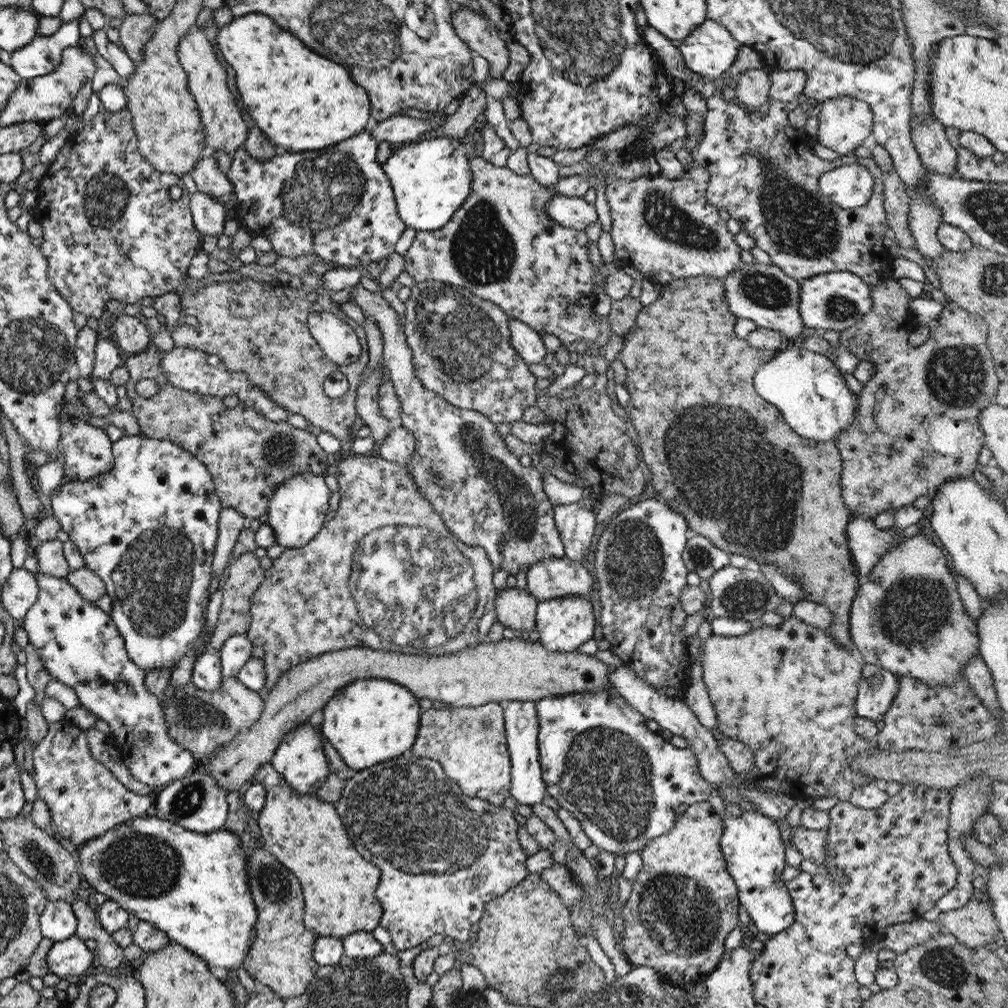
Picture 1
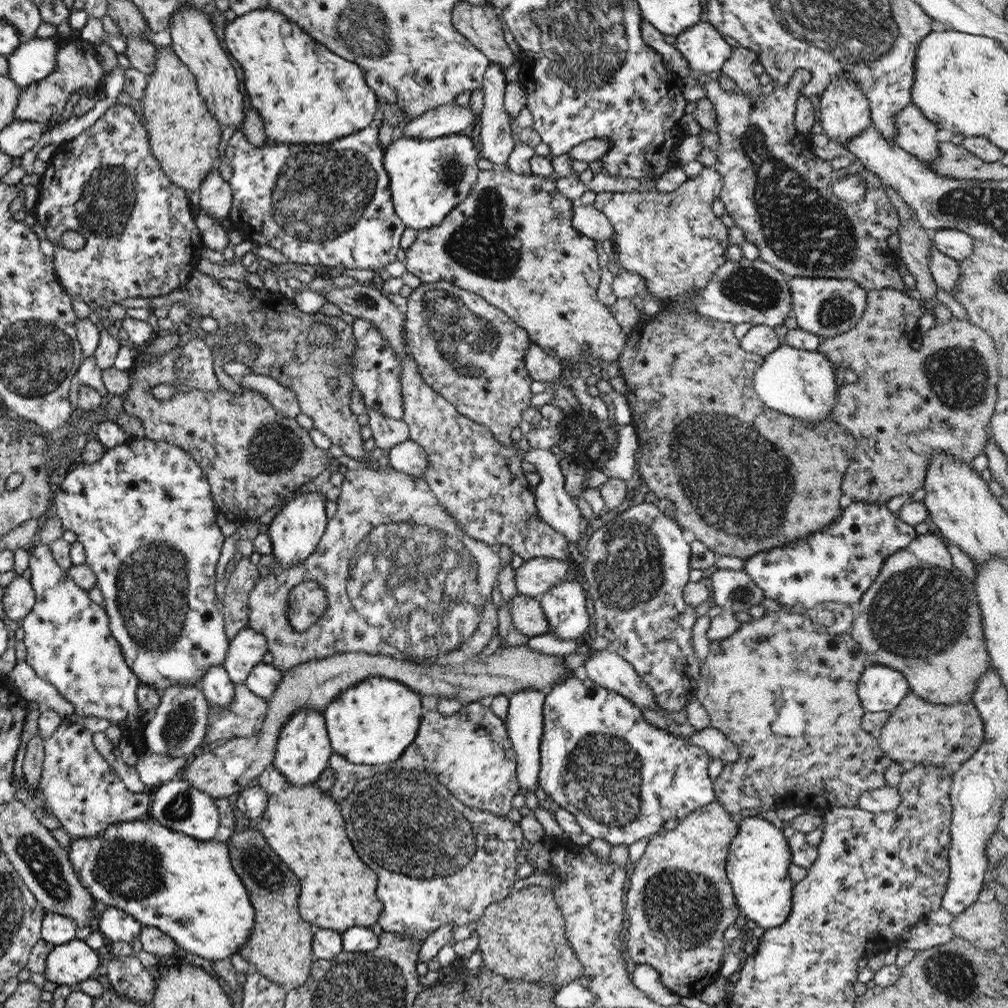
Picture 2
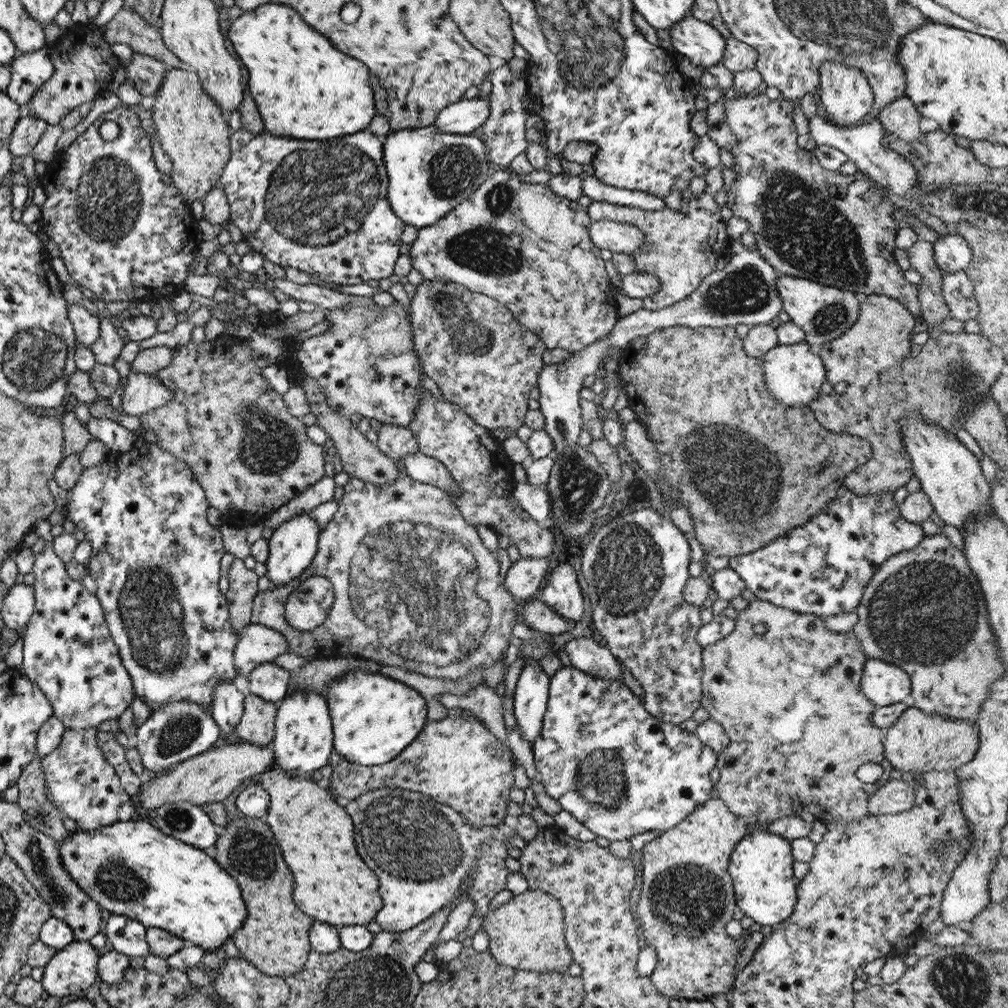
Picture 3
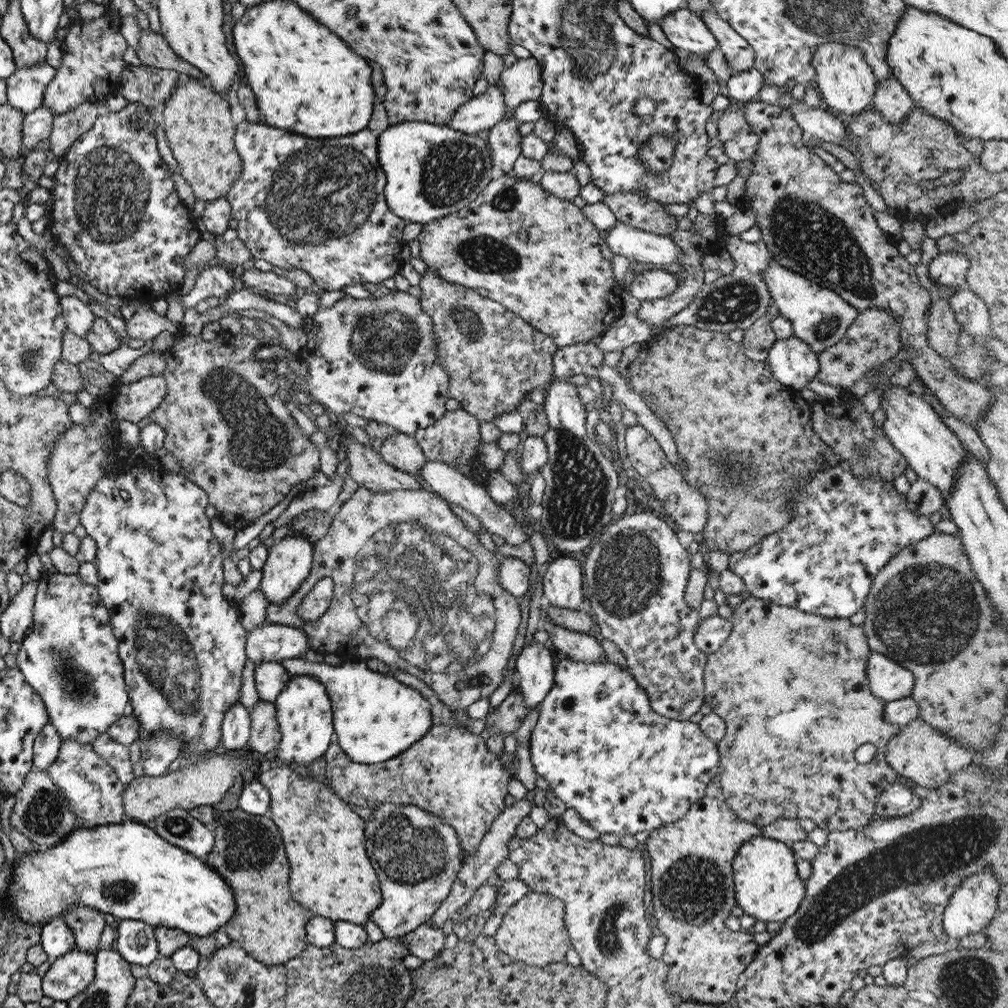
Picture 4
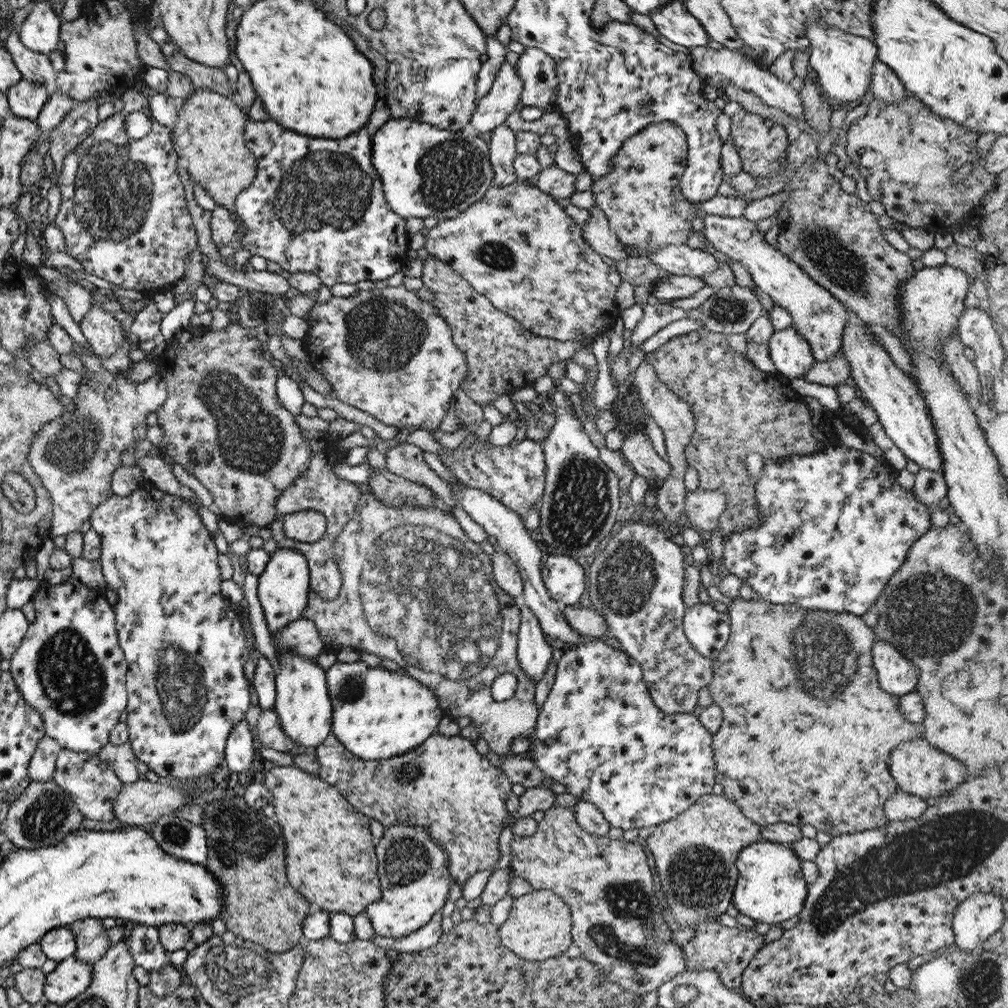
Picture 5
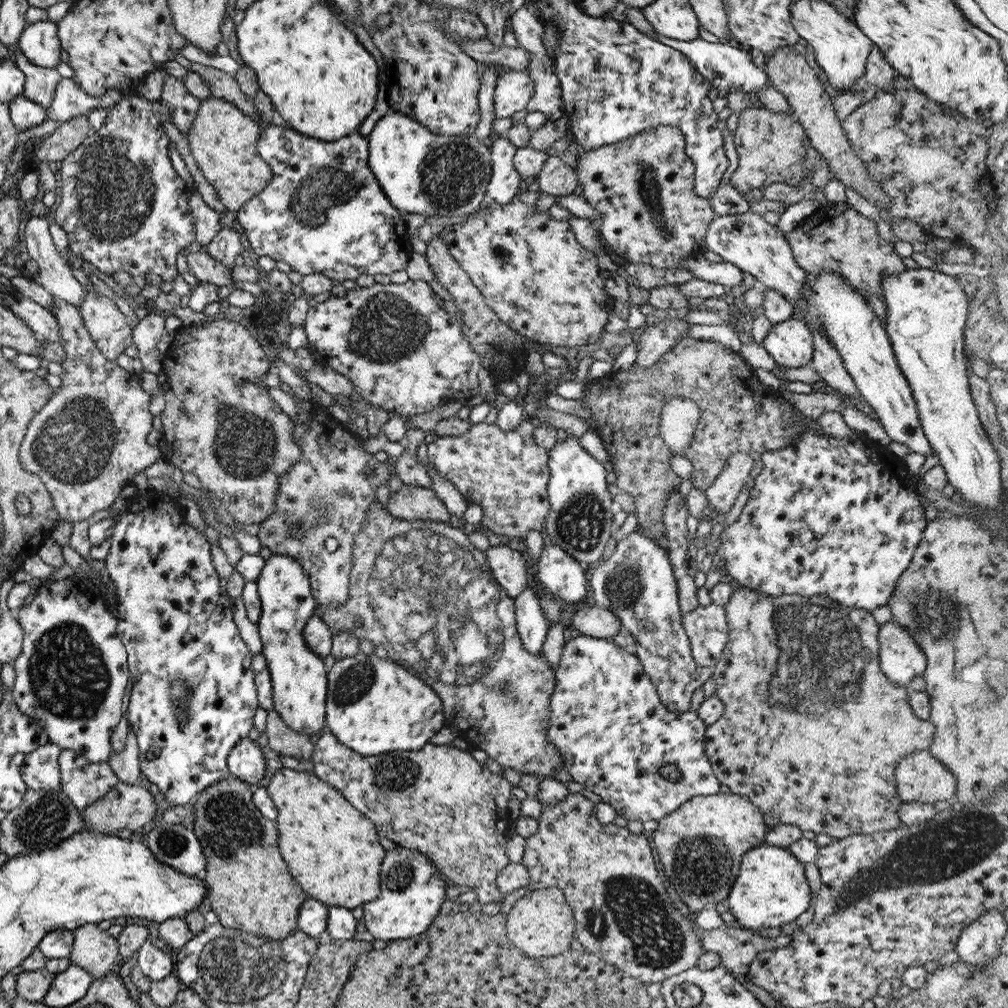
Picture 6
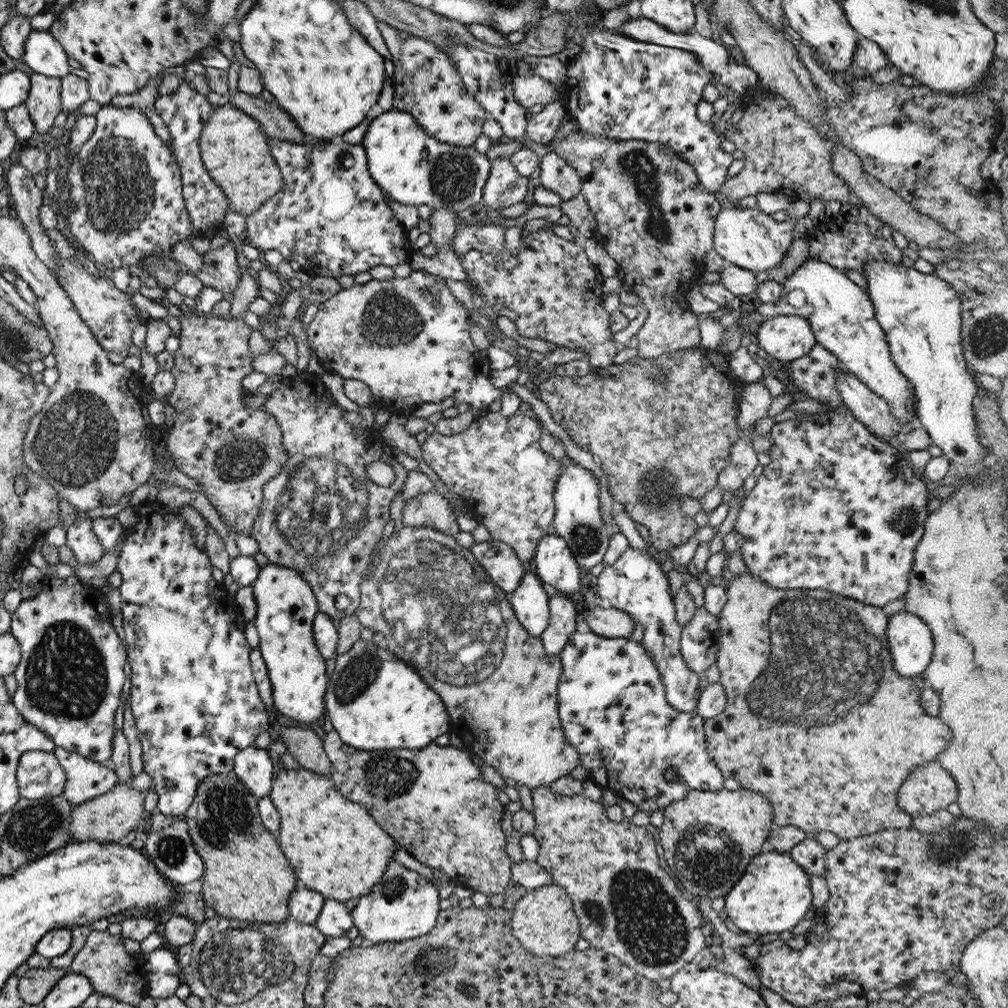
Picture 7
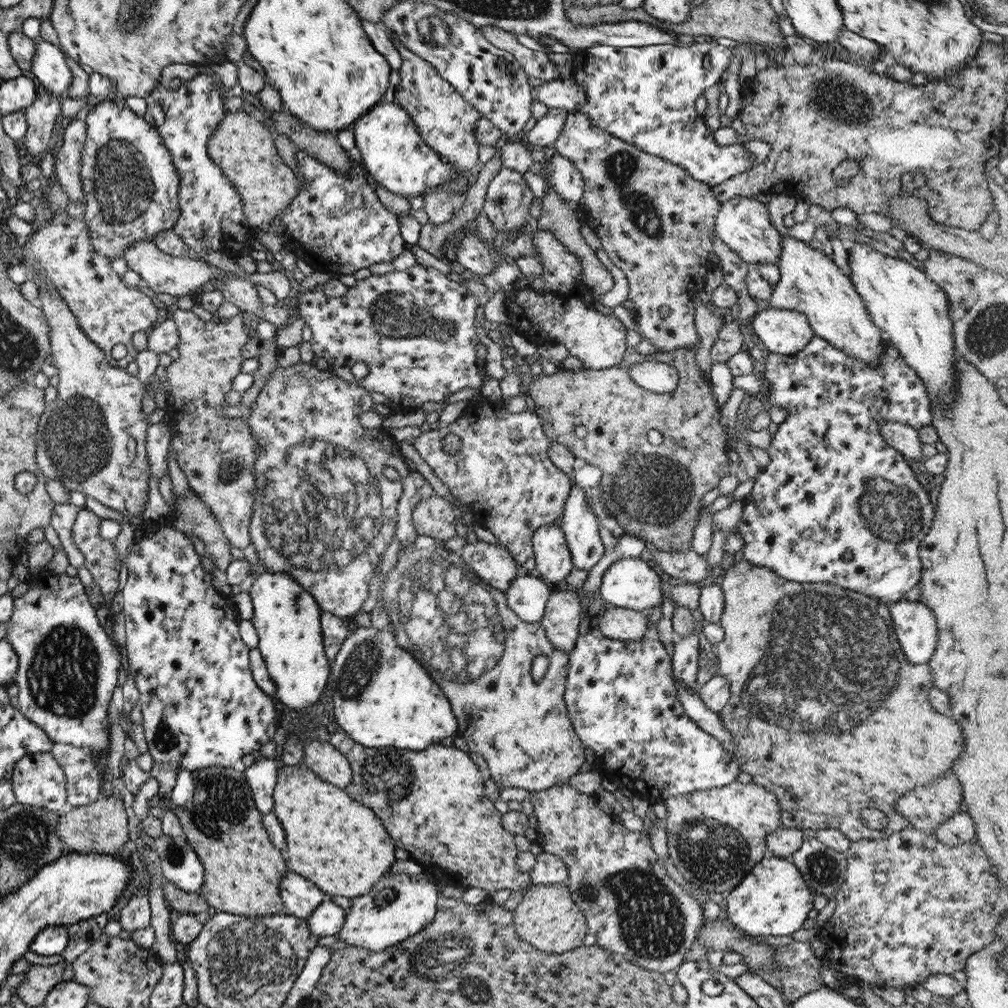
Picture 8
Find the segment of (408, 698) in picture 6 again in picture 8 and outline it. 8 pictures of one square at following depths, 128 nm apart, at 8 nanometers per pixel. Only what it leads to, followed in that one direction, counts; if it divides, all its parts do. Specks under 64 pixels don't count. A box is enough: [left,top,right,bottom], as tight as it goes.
[329,626,457,750]

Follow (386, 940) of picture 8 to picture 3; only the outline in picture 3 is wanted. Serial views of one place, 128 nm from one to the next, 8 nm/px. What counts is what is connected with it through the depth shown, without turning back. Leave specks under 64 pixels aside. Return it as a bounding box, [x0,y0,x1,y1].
[345,787,515,931]

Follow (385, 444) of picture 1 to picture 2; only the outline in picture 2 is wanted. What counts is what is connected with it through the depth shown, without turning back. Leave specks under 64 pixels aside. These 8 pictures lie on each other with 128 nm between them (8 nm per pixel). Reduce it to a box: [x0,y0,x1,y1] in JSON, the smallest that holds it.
[386,439,427,477]

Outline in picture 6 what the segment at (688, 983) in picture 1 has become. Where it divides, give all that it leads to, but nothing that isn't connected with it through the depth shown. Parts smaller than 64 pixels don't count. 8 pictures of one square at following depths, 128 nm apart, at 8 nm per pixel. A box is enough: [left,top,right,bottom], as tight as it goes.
[649,792,791,979]

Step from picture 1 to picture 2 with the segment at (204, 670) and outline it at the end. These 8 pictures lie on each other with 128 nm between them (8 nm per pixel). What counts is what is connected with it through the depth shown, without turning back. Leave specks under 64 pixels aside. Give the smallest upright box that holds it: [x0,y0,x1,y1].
[198,665,234,708]

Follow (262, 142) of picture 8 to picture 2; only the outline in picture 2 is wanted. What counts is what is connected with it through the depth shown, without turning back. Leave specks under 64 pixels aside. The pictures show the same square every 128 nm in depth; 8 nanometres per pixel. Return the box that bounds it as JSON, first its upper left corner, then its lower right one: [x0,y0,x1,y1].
[140,45,222,196]

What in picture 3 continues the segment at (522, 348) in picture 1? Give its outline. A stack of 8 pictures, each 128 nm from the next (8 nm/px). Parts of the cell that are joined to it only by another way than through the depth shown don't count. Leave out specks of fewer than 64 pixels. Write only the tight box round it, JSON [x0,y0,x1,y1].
[537,240,782,542]

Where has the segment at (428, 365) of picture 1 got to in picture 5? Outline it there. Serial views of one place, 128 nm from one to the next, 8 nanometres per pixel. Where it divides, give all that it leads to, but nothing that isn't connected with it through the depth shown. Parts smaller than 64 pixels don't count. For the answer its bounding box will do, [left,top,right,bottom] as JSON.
[420,256,587,408]

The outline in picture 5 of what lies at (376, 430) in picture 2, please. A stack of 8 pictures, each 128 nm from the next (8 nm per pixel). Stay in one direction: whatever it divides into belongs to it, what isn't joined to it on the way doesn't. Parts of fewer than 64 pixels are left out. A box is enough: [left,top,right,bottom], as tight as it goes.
[384,443,453,508]

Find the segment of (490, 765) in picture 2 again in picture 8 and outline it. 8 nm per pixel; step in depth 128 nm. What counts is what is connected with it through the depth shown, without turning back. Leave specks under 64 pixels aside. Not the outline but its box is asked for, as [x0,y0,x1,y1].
[329,732,531,892]

